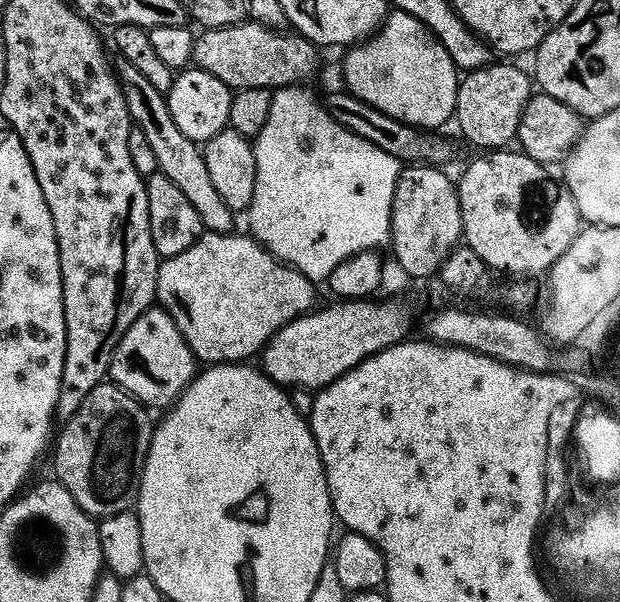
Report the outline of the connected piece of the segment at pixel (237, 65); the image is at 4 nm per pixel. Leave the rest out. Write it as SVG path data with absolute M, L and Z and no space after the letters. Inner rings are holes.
M246 20L234 26L202 29L193 40L192 65L223 80L223 84L228 86L230 91L236 92L243 88L280 88L304 83L304 78L311 77L317 70L317 54L319 54L318 47L296 32L282 33L258 22Z

